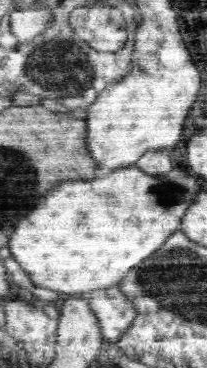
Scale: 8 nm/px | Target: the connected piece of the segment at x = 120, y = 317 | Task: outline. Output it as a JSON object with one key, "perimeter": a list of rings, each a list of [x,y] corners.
{"perimeter":[[[119,286],[93,290],[86,295],[89,297],[89,307],[97,316],[101,335],[113,344],[117,343],[137,315],[131,298],[125,296]]]}

